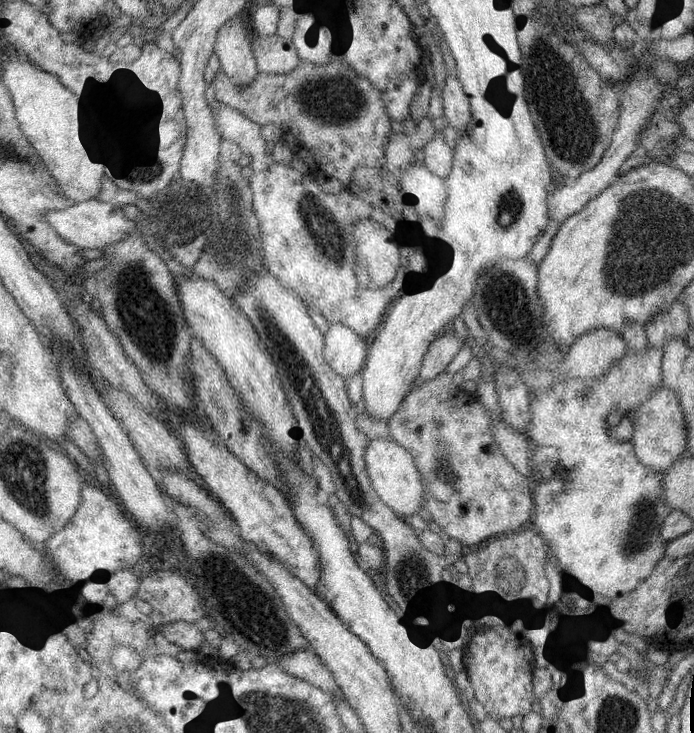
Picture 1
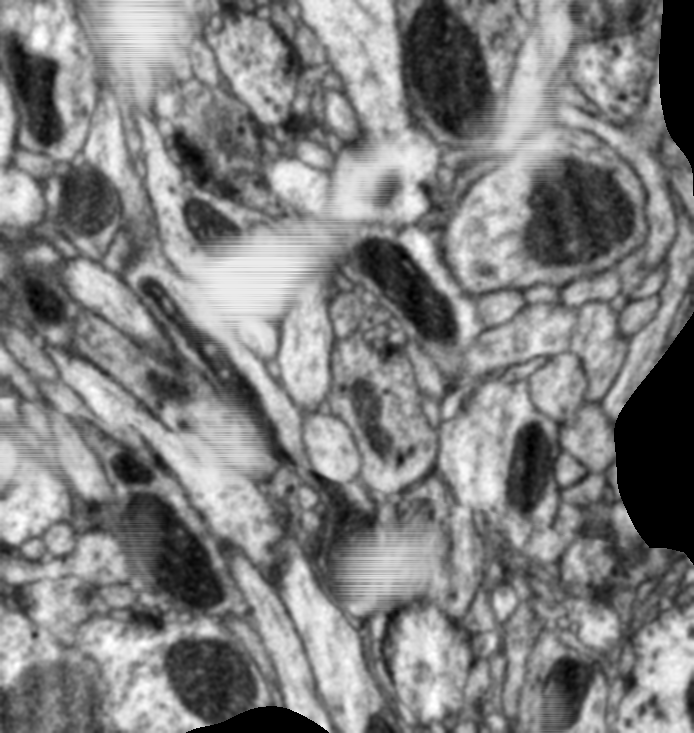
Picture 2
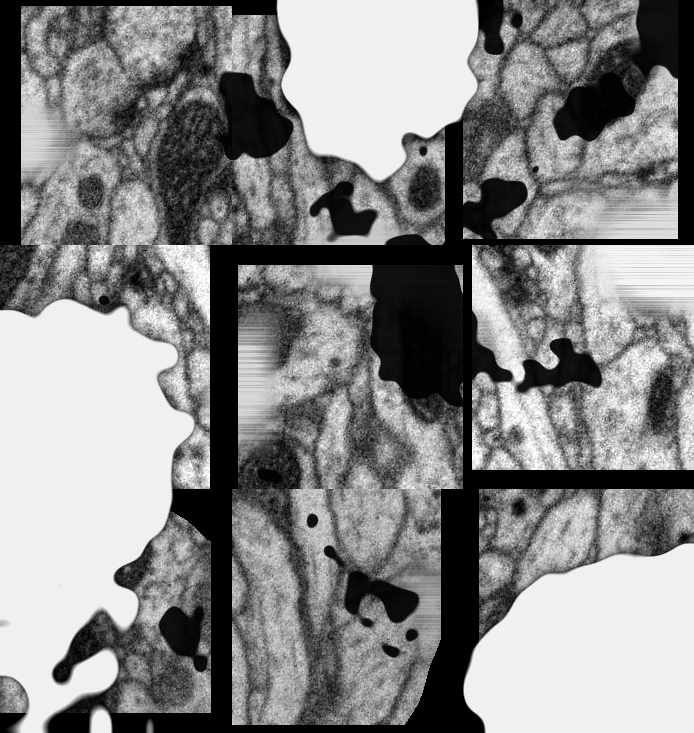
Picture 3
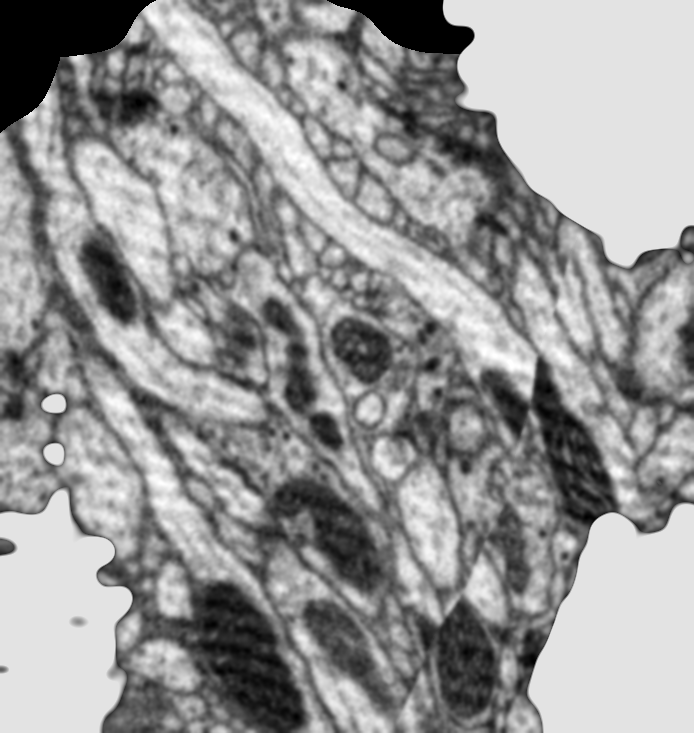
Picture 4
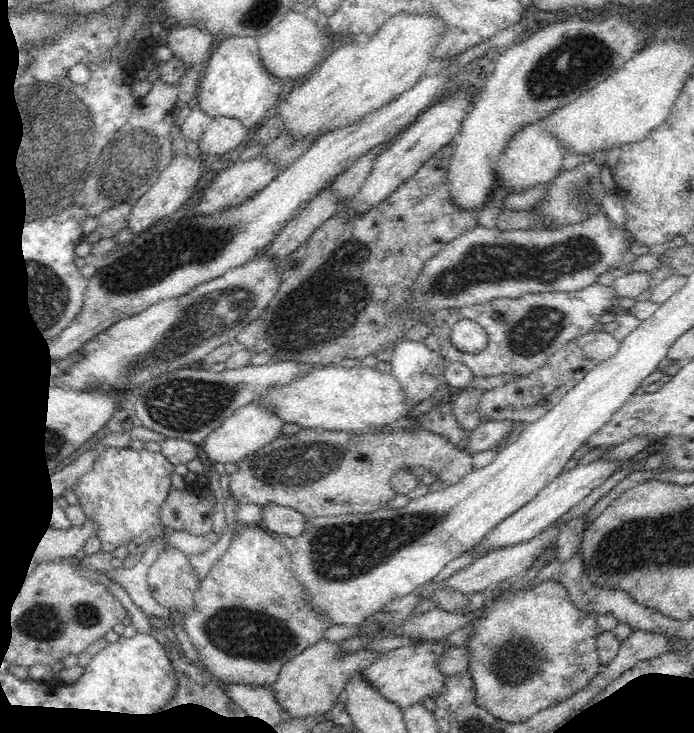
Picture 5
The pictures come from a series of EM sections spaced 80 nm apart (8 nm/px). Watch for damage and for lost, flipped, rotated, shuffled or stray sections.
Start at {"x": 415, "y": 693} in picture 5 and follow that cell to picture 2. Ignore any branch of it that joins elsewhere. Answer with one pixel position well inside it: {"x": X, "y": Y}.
{"x": 592, "y": 337}

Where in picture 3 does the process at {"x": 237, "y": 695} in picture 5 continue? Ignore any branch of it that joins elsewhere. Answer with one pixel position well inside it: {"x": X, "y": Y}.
{"x": 570, "y": 59}

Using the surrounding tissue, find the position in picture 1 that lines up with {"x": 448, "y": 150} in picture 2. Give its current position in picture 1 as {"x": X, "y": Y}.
{"x": 558, "y": 179}

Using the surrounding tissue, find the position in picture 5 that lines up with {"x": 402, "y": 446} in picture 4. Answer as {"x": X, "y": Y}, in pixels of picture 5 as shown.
{"x": 436, "y": 377}

